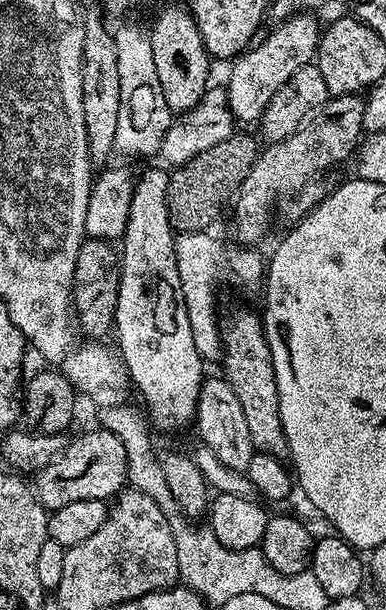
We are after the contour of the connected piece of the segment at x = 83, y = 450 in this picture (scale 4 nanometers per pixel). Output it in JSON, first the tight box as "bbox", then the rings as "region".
{"bbox":[34,429,128,513],"region":[[[103,429],[88,431],[78,436],[73,443],[71,440],[63,453],[46,465],[46,469],[35,472],[34,479],[36,499],[49,513],[73,501],[111,500],[125,490],[128,481],[126,448],[114,433]]]}

